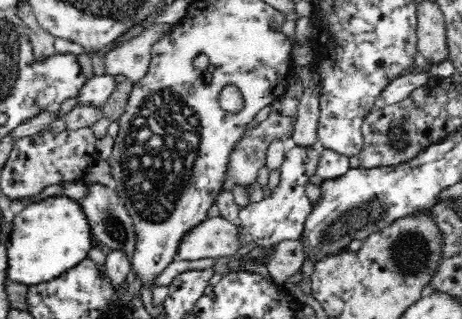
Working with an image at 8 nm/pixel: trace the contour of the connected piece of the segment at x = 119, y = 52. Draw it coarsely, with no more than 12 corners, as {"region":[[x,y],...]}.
{"region":[[170,24],[154,25],[102,56],[104,75],[138,82],[152,44]]}

